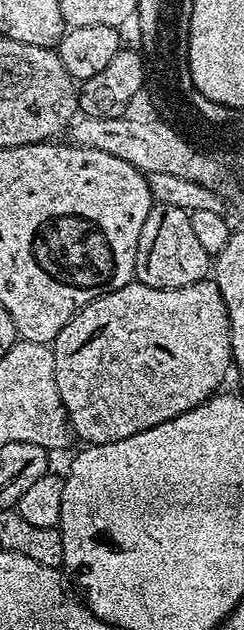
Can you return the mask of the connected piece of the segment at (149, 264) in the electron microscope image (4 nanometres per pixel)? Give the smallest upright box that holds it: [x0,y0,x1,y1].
[135,203,211,288]

